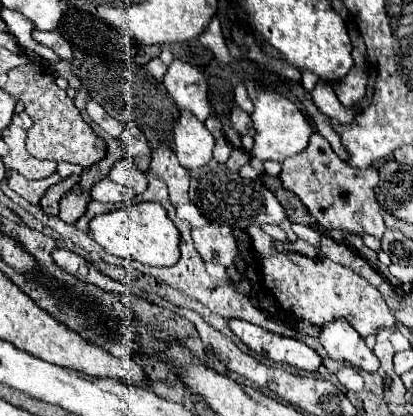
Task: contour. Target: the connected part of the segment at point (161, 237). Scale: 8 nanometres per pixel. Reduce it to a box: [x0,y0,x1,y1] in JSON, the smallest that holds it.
[89,202,181,266]

